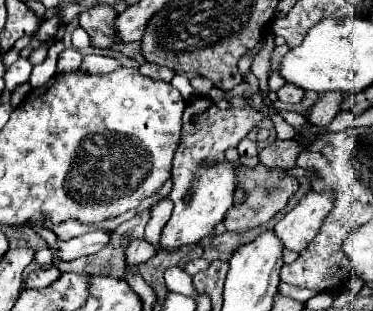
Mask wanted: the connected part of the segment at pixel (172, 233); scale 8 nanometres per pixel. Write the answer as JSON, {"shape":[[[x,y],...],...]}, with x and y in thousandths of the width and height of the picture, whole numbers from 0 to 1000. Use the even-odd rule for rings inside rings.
{"shape":[[[523,309],[501,322],[491,360],[485,463],[464,508],[464,605],[453,643],[464,650],[464,688],[432,746],[432,797],[469,804],[485,791],[528,785],[539,765],[560,759],[571,733],[603,701],[609,675],[625,662],[625,630],[635,605],[630,527],[603,508],[603,482],[635,476],[635,463],[705,386],[716,367],[657,347],[587,354],[576,328],[555,309]]]}

